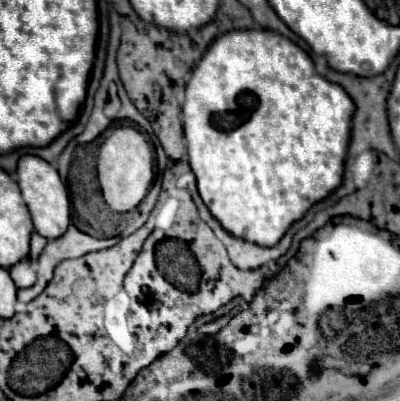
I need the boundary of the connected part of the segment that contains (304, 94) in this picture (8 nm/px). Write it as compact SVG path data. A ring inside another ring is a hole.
M229 31L217 37L195 67L183 105L189 165L211 215L239 239L273 247L313 203L333 193L343 179L353 99L343 87L317 75L309 55L275 31Z

